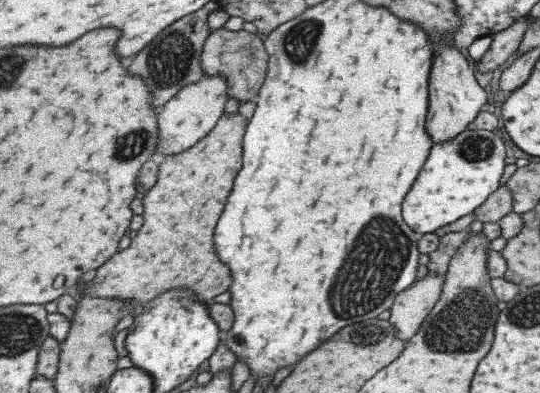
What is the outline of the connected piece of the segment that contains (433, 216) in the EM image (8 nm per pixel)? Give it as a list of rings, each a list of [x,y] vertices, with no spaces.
[[[467,129],[463,131],[463,134],[459,134],[445,143],[435,143],[425,167],[421,167],[417,181],[413,183],[411,191],[407,193],[407,197],[403,201],[405,223],[415,233],[431,233],[439,227],[445,227],[445,225],[469,215],[469,213],[474,213],[492,193],[500,188],[501,175],[503,175],[503,169],[506,165],[505,157],[508,156],[507,149],[505,149],[501,139],[501,135],[496,131]]]

